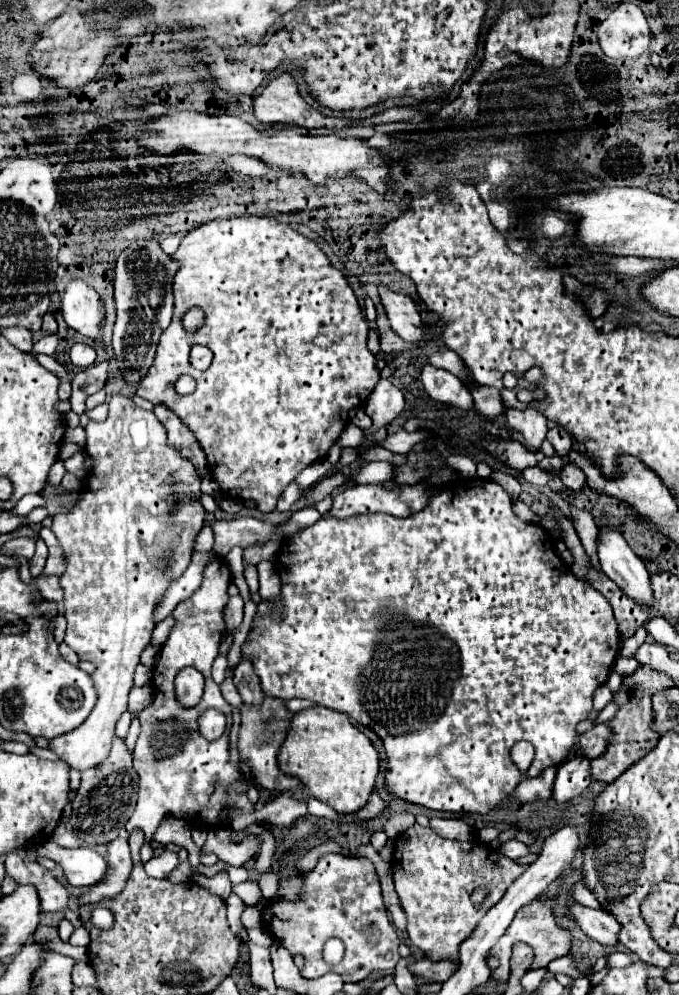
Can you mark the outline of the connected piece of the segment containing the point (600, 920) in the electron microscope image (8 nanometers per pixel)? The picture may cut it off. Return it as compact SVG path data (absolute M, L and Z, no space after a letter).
M568 903L568 919L574 919L578 927L590 939L596 939L600 945L606 945L606 947L618 945L620 925L604 909L590 909L580 903Z

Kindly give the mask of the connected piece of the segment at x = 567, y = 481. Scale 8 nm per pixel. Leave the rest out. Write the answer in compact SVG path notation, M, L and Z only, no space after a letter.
M564 465L562 471L560 471L560 479L572 491L580 491L586 483L586 477L584 477L582 469L578 469L576 465Z

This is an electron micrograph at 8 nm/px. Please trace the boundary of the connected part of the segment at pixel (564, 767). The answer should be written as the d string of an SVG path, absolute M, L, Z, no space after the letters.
M574 757L572 761L564 761L558 767L556 783L552 787L552 797L558 803L566 803L572 797L580 795L590 785L590 761L584 757Z

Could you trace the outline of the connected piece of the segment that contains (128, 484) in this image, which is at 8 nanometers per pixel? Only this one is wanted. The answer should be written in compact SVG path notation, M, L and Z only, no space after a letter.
M114 395L110 415L102 423L90 421L86 427L86 453L94 459L94 469L84 483L80 503L68 515L54 515L52 531L62 541L66 571L60 577L64 587L64 605L68 629L64 641L78 653L82 661L92 661L98 671L92 681L98 689L98 703L90 717L72 733L60 735L48 743L64 763L76 771L86 771L106 761L114 727L120 715L128 709L128 693L132 689L134 669L140 663L140 653L150 643L154 629L152 611L160 603L168 585L178 579L190 565L192 545L204 525L206 511L200 505L200 477L190 461L166 443L166 429L152 411L134 405L126 395Z

